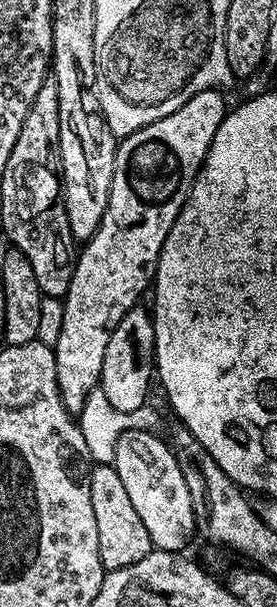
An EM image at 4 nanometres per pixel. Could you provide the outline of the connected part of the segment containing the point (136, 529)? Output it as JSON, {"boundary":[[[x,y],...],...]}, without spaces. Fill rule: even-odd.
{"boundary":[[[95,464],[90,470],[90,490],[92,491],[92,511],[96,514],[96,535],[100,543],[100,559],[103,570],[132,567],[132,563],[140,563],[144,555],[151,551],[148,531],[144,523],[140,523],[140,515],[136,515],[136,507],[132,507],[132,498],[116,475],[113,464]]]}

